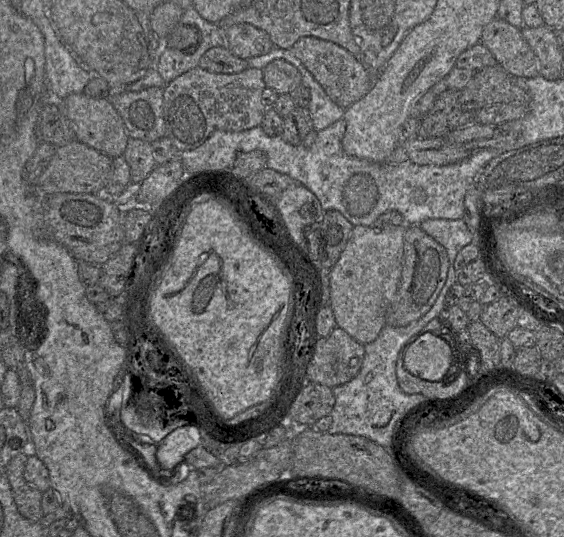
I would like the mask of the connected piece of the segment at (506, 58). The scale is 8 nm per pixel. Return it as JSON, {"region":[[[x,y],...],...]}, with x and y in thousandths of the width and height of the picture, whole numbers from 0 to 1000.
{"region":[[[885,32],[858,50],[851,80],[869,93],[881,117],[906,142],[943,145],[956,140],[954,110],[924,54]]]}

